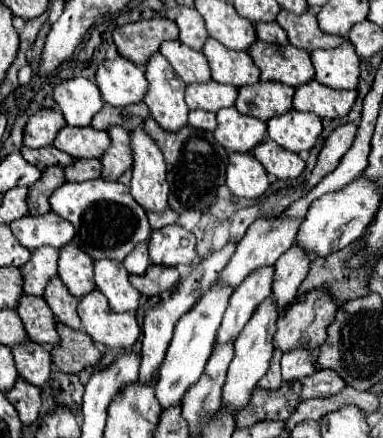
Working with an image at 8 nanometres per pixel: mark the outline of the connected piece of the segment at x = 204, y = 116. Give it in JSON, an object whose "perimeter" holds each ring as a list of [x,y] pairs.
{"perimeter":[[[192,110],[188,114],[188,124],[212,132],[216,128],[216,114],[214,112],[206,112],[206,110]]]}

